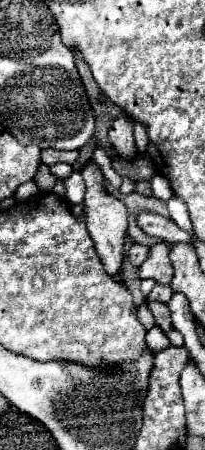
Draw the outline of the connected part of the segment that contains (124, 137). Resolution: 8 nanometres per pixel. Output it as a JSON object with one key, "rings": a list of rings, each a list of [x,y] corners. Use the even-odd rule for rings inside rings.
{"rings":[[[126,115],[112,121],[108,129],[108,137],[112,147],[120,153],[120,157],[132,159],[136,155],[136,145],[132,139],[132,119],[128,119]]]}

